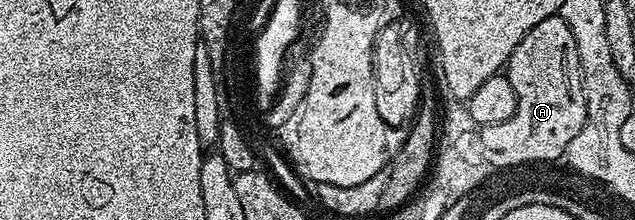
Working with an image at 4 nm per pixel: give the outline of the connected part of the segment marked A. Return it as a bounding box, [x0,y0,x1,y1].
[478,16,586,163]

